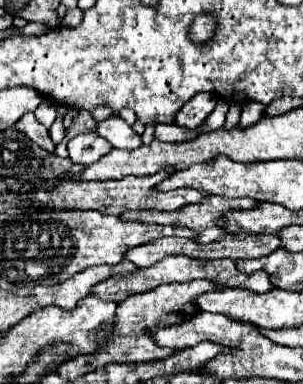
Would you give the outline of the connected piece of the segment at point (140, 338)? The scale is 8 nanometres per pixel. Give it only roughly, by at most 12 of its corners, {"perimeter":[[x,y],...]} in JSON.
{"perimeter":[[205,280],[133,294],[117,308],[101,364],[165,360],[153,332],[197,314]]}

